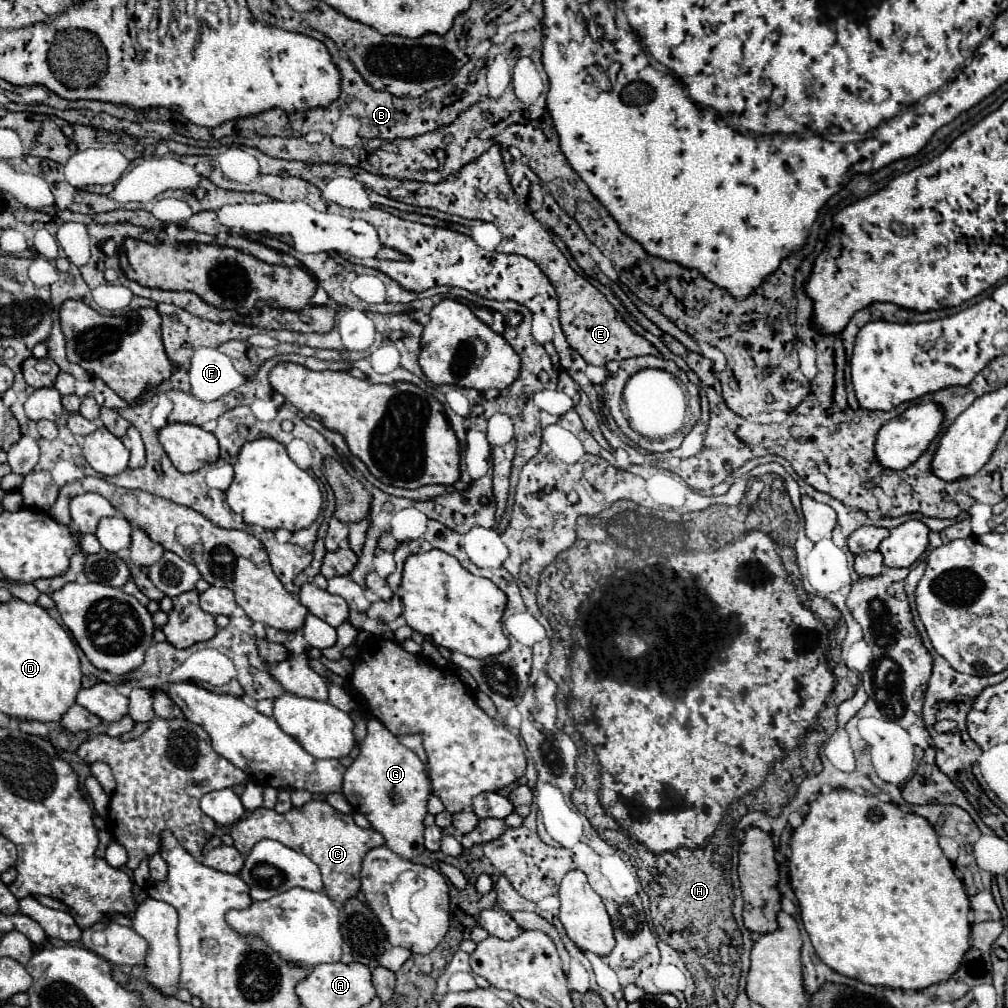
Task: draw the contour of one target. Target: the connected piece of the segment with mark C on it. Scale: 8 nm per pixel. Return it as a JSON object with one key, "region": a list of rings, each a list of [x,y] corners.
{"region":[[[309,801],[297,809],[291,809],[287,813],[275,813],[273,809],[259,807],[251,813],[247,813],[243,819],[239,819],[231,827],[231,837],[233,845],[241,855],[249,855],[249,849],[261,839],[273,839],[283,843],[285,847],[299,851],[307,855],[321,871],[323,875],[323,885],[327,887],[327,895],[331,899],[339,899],[339,903],[345,903],[347,899],[355,897],[357,891],[361,889],[359,883],[359,869],[361,869],[361,859],[369,849],[381,847],[383,835],[377,833],[375,829],[361,829],[355,825],[351,815],[343,815],[335,811],[329,803],[325,801]]]}

